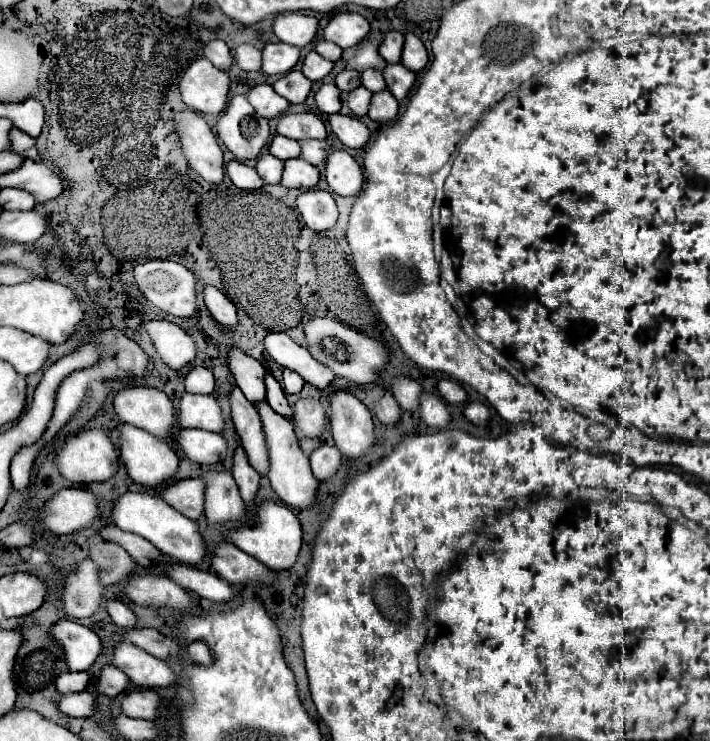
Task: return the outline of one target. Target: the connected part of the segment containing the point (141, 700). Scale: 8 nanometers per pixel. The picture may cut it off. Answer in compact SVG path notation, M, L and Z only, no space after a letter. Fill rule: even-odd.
M131 690L121 700L121 710L129 718L155 720L157 706L159 706L159 696L153 690Z

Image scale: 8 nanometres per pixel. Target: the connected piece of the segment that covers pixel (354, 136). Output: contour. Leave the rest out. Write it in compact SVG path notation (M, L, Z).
M331 114L329 116L331 130L347 148L363 148L369 142L369 128L355 116Z

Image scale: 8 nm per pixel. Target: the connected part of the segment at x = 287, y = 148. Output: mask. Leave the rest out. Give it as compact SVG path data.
M277 134L269 146L269 152L273 156L277 156L279 160L289 160L289 158L299 158L299 142L297 140L291 140L291 138L285 138L281 134Z

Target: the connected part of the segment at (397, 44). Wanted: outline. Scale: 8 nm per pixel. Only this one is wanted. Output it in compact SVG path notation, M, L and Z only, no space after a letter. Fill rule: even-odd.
M387 32L381 46L379 46L379 54L389 62L389 64L395 64L395 62L401 62L401 52L403 52L403 34L401 32Z

